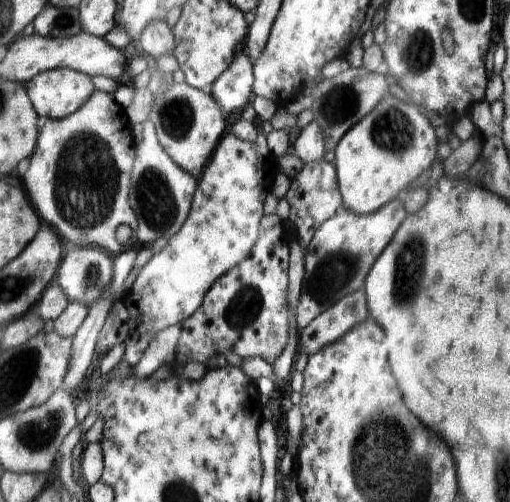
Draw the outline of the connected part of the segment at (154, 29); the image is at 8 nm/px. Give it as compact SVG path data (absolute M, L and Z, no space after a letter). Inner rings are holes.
M158 20L158 22L150 24L148 28L144 28L138 44L155 61L166 54L173 54L174 46L176 46L170 26L165 20Z

